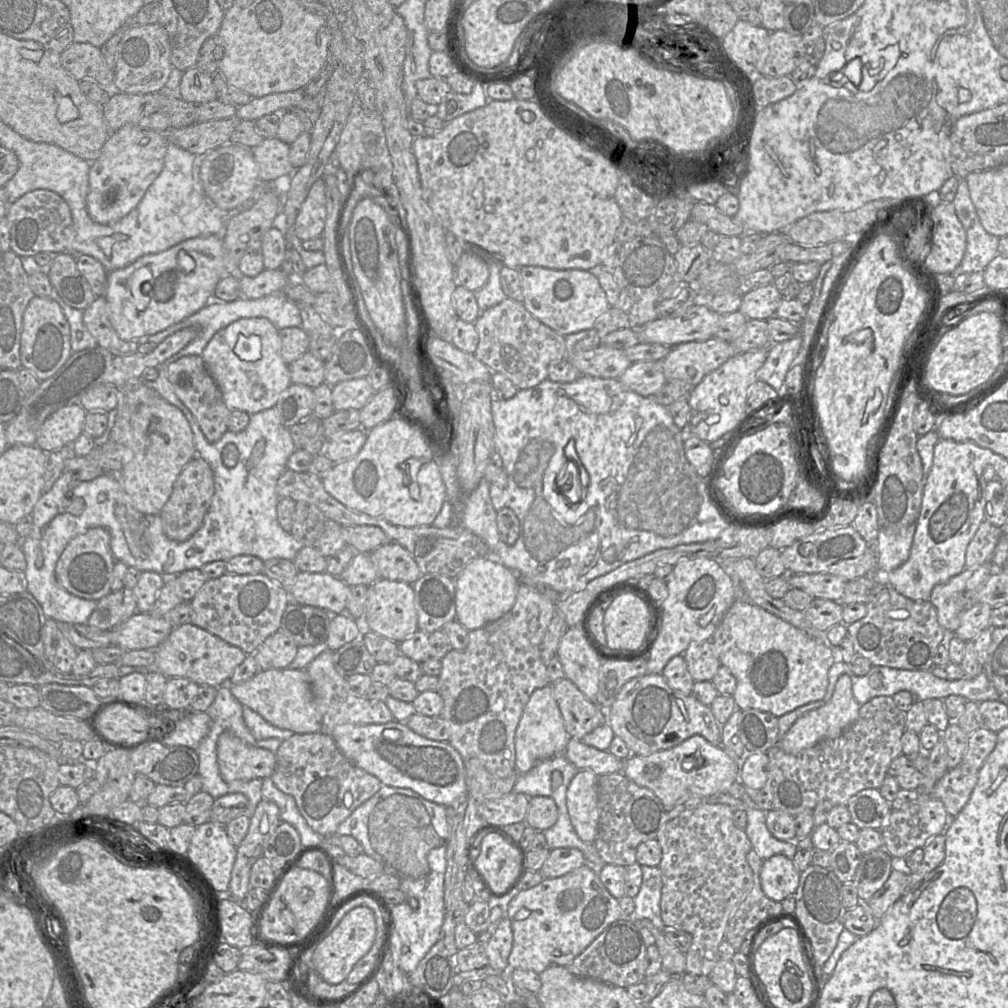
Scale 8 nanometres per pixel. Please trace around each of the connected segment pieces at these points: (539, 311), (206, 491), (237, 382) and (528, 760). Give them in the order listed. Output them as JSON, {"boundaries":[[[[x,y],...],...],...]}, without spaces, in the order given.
{"boundaries":[[[[525,266],[519,271],[523,305],[537,320],[563,337],[592,328],[610,307],[595,271],[539,266]]],[[[196,455],[179,474],[170,498],[159,513],[166,536],[178,542],[192,537],[203,524],[214,491],[213,471],[205,460]]],[[[263,317],[239,319],[218,331],[201,356],[231,410],[251,415],[272,408],[291,385],[288,364],[281,355],[279,330]]],[[[552,684],[535,690],[524,708],[516,729],[515,770],[518,774],[525,774],[539,763],[563,753],[570,738],[554,697]]]]}

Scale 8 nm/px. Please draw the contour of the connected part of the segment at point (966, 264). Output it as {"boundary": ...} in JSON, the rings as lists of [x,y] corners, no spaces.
{"boundary":[[[965,178],[959,179],[952,203],[966,232],[966,249],[962,261],[951,275],[955,278],[962,273],[983,272],[998,254],[999,238],[988,233],[982,226]]]}

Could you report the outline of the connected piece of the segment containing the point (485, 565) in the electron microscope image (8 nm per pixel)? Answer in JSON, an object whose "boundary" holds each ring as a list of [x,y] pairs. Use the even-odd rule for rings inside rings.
{"boundary":[[[485,557],[471,560],[455,578],[456,620],[468,631],[498,620],[512,609],[518,586],[518,575],[502,563]]]}

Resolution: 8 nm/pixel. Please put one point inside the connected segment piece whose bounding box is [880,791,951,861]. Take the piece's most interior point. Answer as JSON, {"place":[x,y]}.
{"place":[907,829]}

